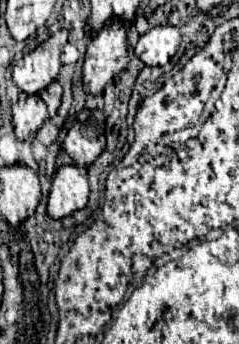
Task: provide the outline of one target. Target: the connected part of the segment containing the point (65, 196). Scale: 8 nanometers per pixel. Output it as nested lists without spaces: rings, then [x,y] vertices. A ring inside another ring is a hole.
[[[62,166],[56,170],[48,196],[48,216],[64,218],[88,204],[88,180],[78,166]]]

